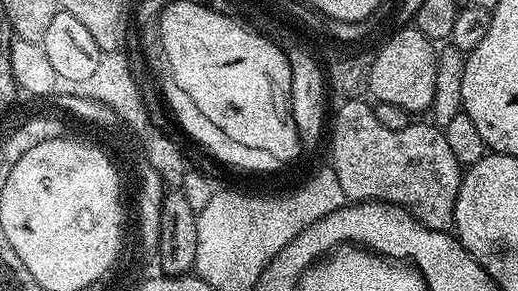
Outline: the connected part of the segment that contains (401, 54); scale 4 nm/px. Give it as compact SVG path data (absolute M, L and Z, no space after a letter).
M400 28L396 35L388 38L387 50L375 51L373 67L370 68L371 97L376 102L398 104L398 108L406 108L409 112L427 111L434 100L434 84L436 83L436 60L438 50L421 30Z

